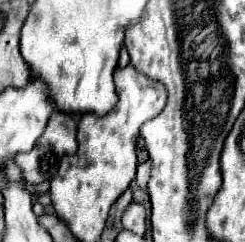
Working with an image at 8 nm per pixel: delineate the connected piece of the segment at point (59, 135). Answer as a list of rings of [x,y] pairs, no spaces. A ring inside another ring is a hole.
[[[58,113],[48,121],[36,147],[28,153],[16,155],[16,163],[22,169],[26,183],[38,185],[50,181],[58,171],[60,159],[66,153],[74,155],[76,147],[76,117]]]

